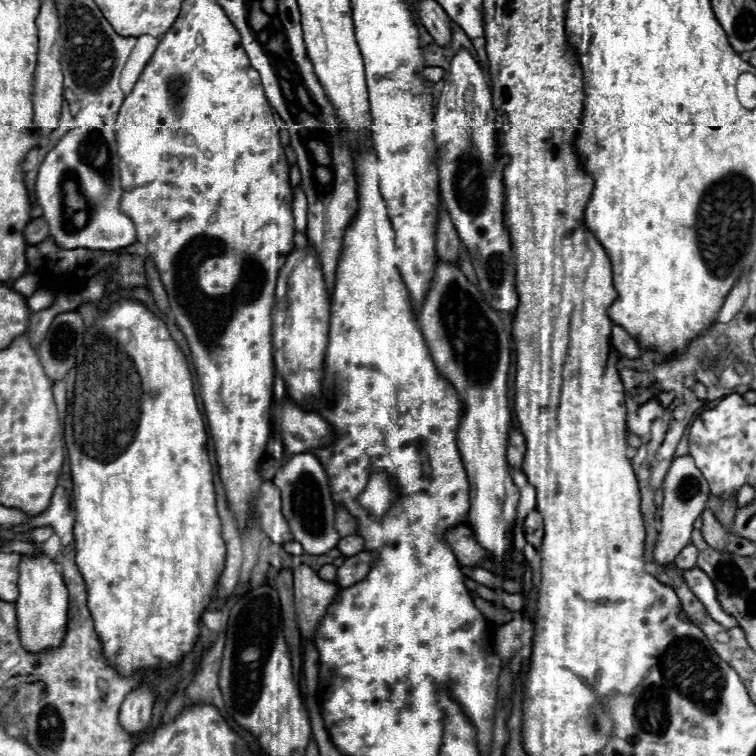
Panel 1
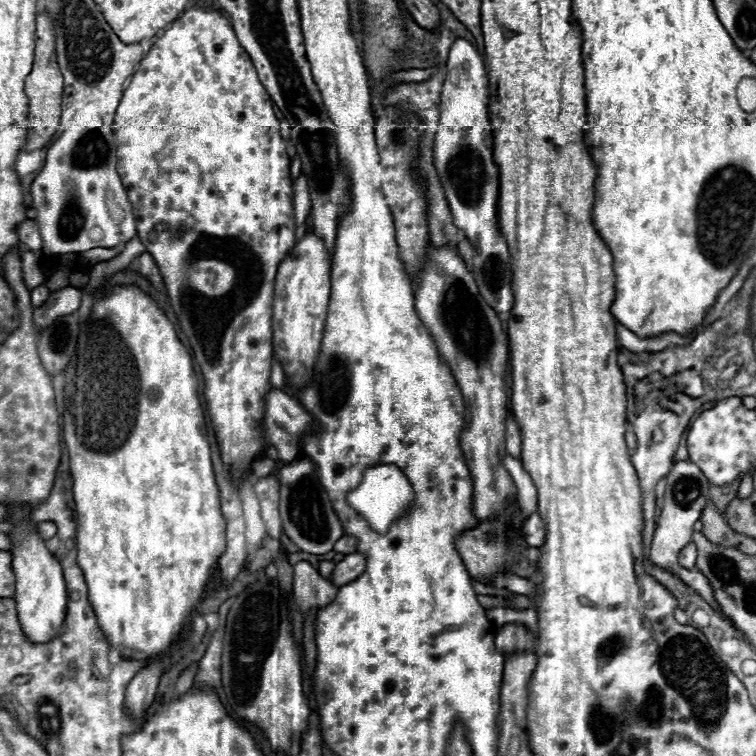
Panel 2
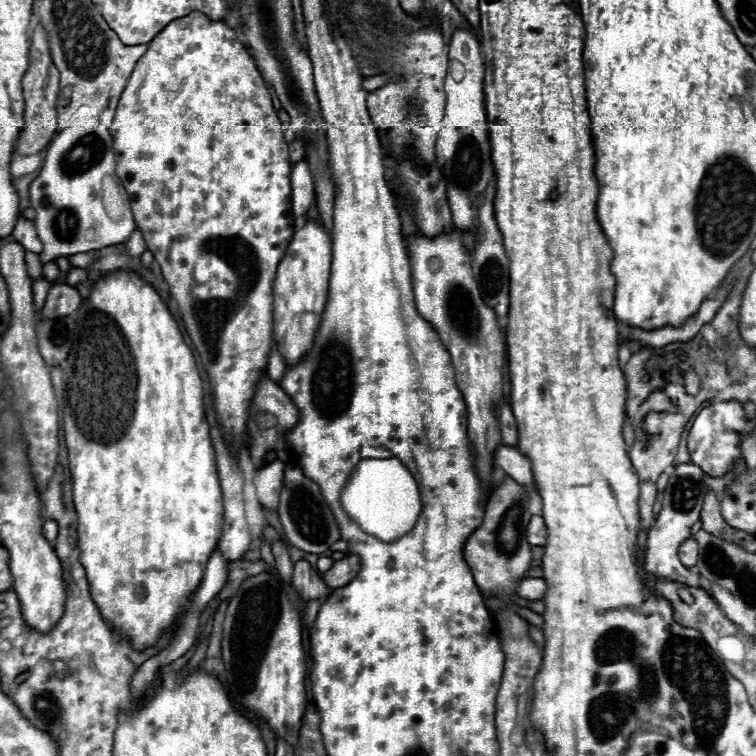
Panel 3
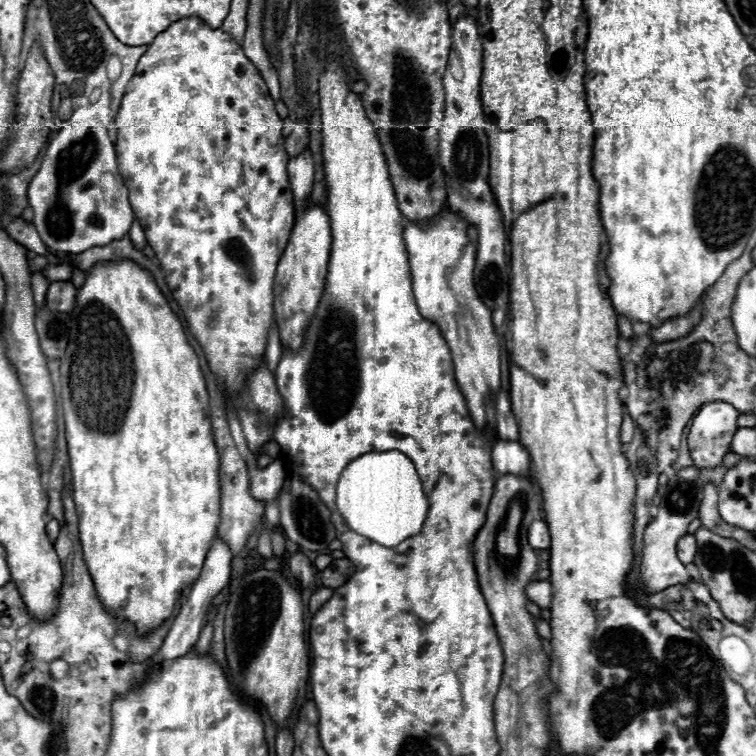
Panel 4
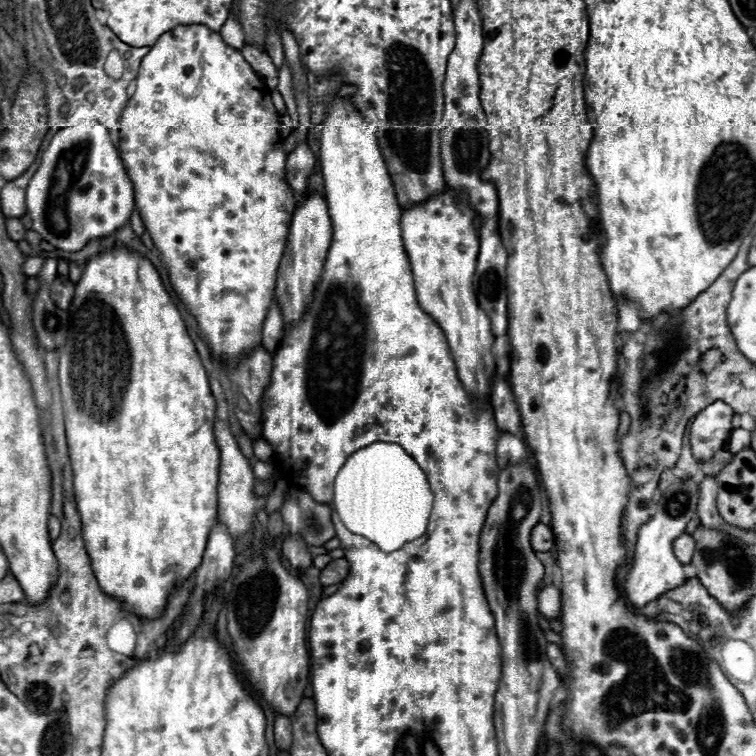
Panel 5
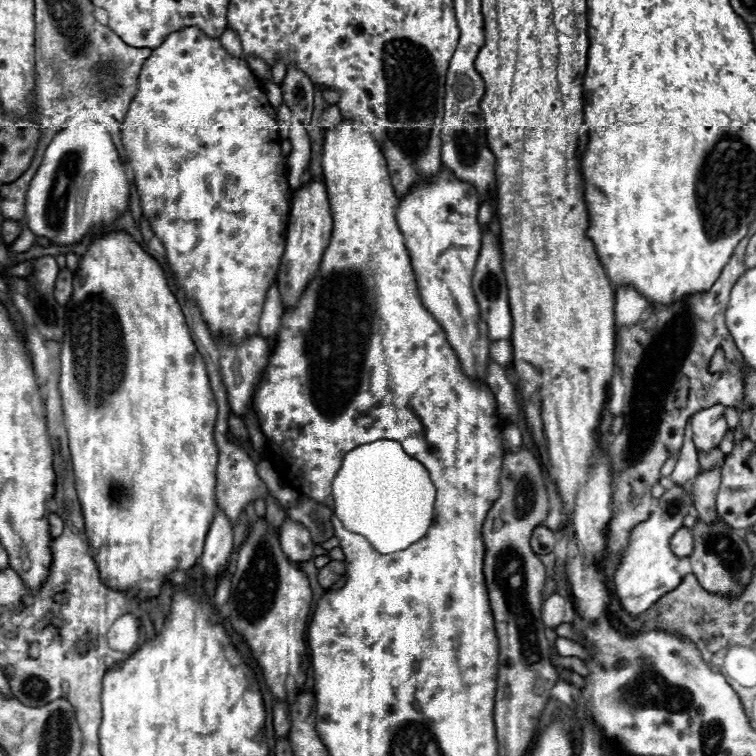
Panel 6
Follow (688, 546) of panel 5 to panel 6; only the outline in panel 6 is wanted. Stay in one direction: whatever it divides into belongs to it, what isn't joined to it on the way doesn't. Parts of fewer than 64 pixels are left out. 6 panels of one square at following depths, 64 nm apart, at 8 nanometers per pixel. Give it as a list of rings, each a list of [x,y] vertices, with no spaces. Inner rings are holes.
[[[680,528],[674,536],[672,536],[672,552],[678,556],[678,558],[686,558],[692,554],[694,550],[694,540],[692,540],[692,532],[688,528]]]

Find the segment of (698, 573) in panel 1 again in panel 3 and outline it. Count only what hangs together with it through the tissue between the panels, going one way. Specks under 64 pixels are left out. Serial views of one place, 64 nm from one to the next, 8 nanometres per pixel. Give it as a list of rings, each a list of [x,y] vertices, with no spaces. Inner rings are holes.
[[[678,464],[674,474],[668,480],[666,490],[664,490],[662,510],[658,512],[656,522],[654,522],[654,526],[650,528],[650,534],[648,534],[648,548],[646,548],[646,562],[644,562],[646,572],[656,574],[658,578],[668,578],[668,580],[674,580],[674,582],[682,582],[686,586],[696,586],[696,588],[706,586],[702,576],[692,574],[678,560],[678,548],[682,546],[684,540],[688,540],[692,536],[690,526],[700,518],[700,510],[702,510],[706,494],[708,494],[708,486],[704,482],[704,472],[696,464]]]

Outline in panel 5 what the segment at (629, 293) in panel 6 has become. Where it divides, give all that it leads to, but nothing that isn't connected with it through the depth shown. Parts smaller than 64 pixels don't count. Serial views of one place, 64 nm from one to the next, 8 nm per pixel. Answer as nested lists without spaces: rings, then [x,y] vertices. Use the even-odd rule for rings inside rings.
[[[620,302],[618,304],[618,330],[620,332],[636,332],[640,328],[640,316],[636,304]]]

